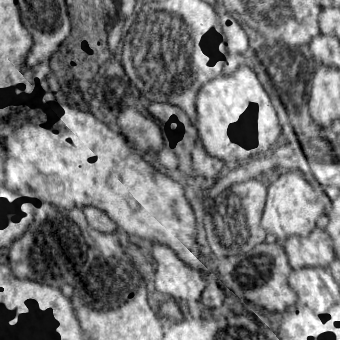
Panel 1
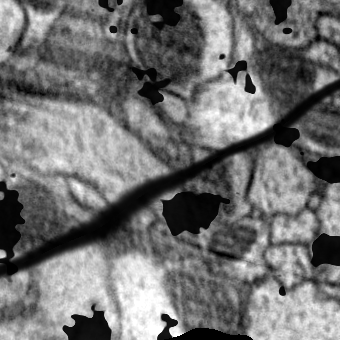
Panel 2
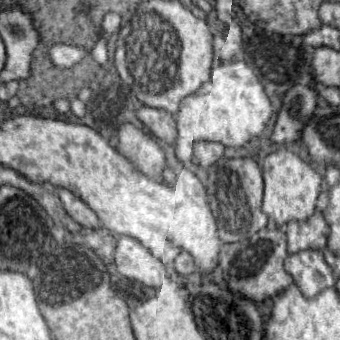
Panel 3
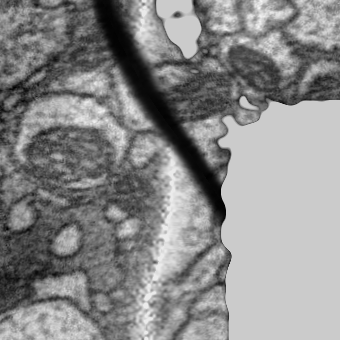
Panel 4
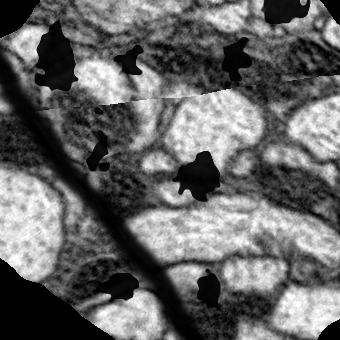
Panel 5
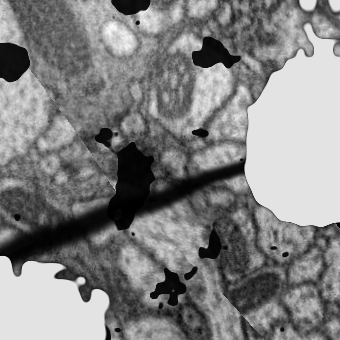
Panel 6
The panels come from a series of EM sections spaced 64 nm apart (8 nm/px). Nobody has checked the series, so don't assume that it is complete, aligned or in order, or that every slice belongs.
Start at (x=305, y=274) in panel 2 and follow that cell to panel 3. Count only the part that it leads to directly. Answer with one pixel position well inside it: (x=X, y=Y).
(x=310, y=271)

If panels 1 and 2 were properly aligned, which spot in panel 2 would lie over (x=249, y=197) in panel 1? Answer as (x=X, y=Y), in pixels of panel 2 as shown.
(x=235, y=165)

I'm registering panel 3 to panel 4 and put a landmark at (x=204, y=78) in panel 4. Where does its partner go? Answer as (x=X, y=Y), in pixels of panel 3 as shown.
(x=247, y=213)

